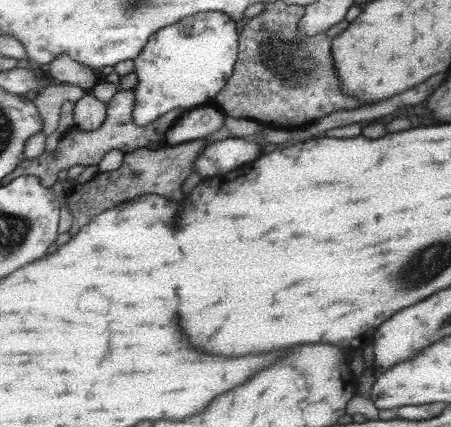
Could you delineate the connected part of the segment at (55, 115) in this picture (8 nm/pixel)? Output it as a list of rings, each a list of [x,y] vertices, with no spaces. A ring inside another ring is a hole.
[[[44,84],[31,101],[36,106],[36,111],[42,120],[41,132],[48,136],[57,130],[56,123],[59,121],[61,102],[75,102],[85,91],[78,86],[70,84],[60,84],[49,86]]]

